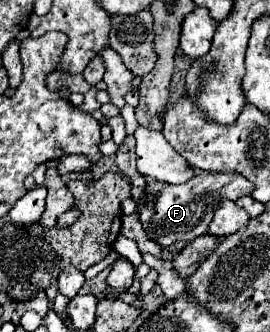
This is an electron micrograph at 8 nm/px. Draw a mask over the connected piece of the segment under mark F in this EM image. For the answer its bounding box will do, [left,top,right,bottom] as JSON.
[151,173,253,247]

